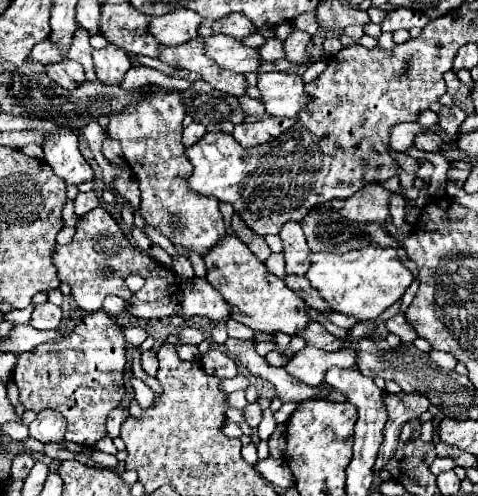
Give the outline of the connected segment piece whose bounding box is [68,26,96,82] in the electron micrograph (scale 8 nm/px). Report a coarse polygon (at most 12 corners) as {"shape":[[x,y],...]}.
{"shape":[[76,28],[68,56],[84,66],[88,82],[96,80],[88,30]]}

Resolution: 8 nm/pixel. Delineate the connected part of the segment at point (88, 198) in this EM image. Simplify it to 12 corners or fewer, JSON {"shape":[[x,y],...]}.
{"shape":[[80,192],[74,208],[78,216],[98,208],[102,200],[96,192]]}

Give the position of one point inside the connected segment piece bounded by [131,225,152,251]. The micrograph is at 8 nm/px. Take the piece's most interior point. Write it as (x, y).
(140, 239)

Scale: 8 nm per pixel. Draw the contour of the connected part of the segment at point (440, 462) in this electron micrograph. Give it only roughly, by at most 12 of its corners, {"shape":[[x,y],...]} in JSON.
{"shape":[[436,458],[430,466],[434,476],[454,470],[456,464],[450,458]]}

